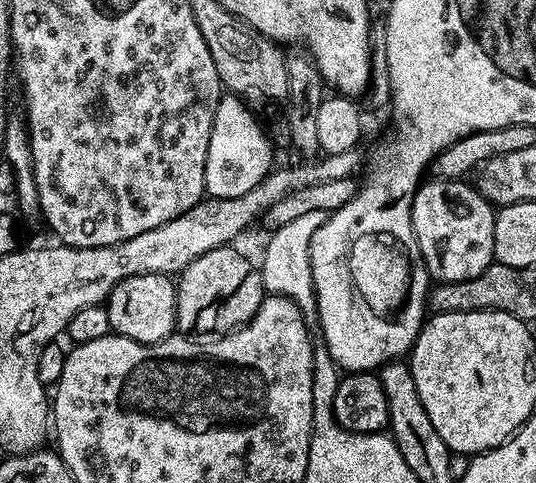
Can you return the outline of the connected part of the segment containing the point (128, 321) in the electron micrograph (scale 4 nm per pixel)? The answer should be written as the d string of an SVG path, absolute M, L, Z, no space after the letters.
M168 275L127 277L111 289L107 300L109 325L116 334L140 343L158 343L174 334L177 326L177 288Z

